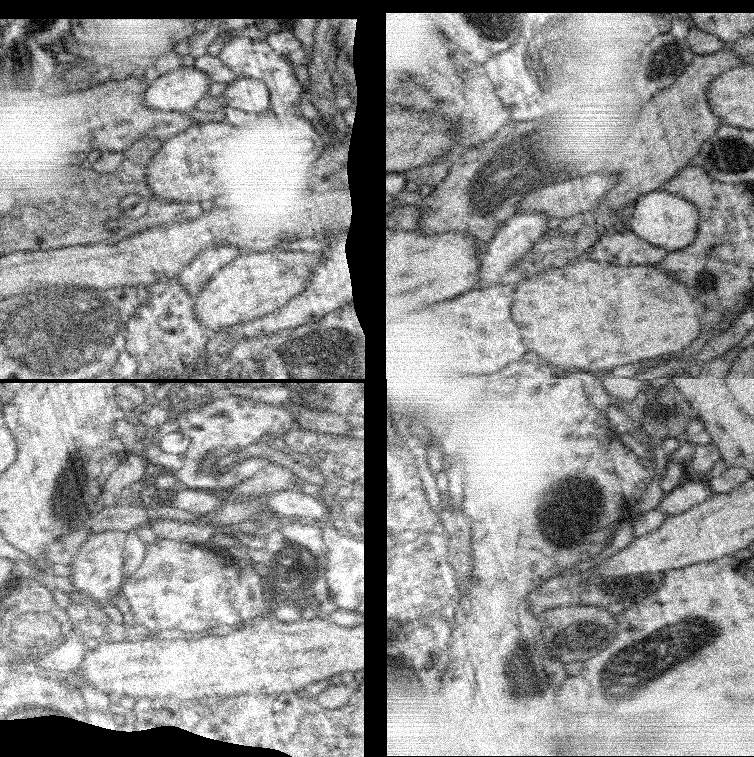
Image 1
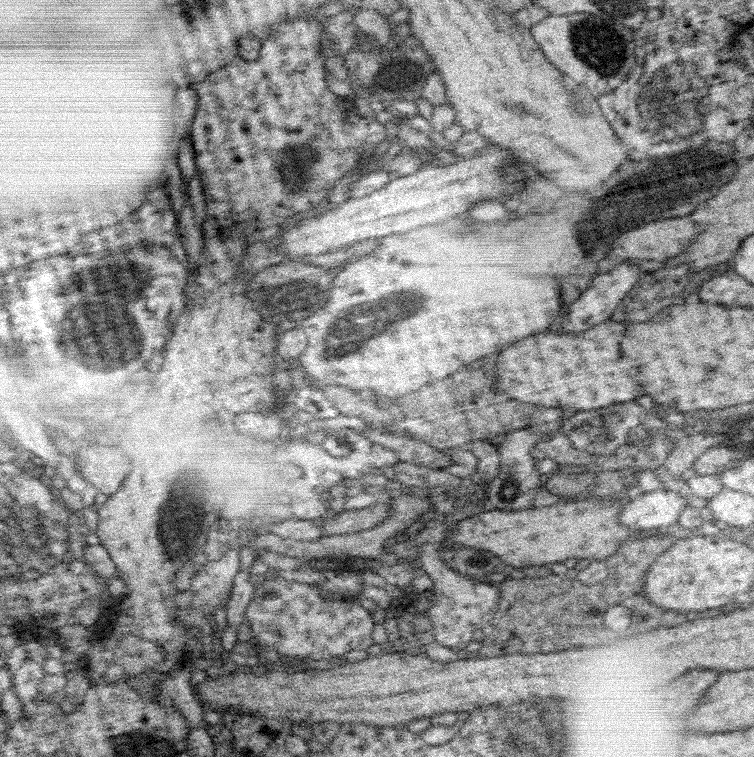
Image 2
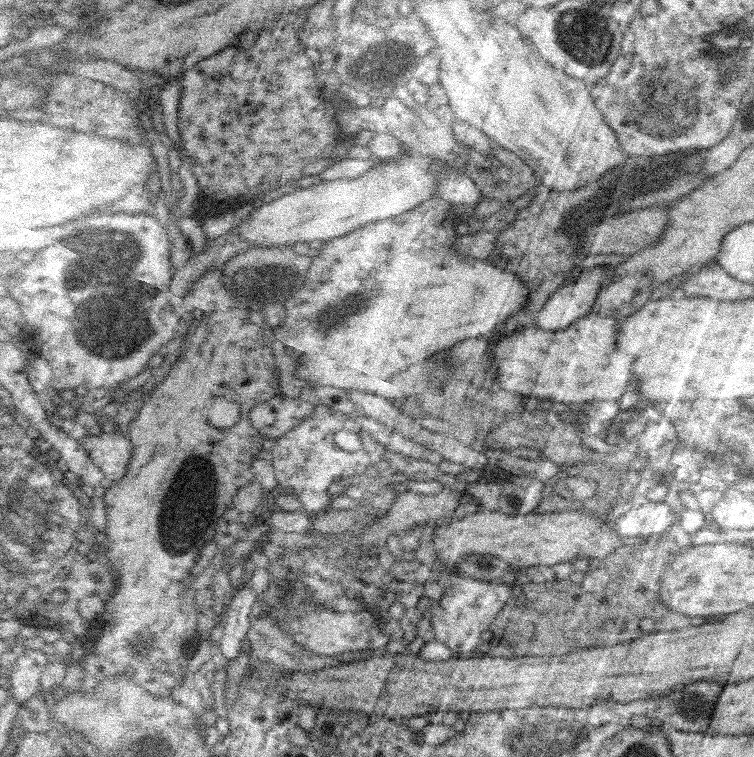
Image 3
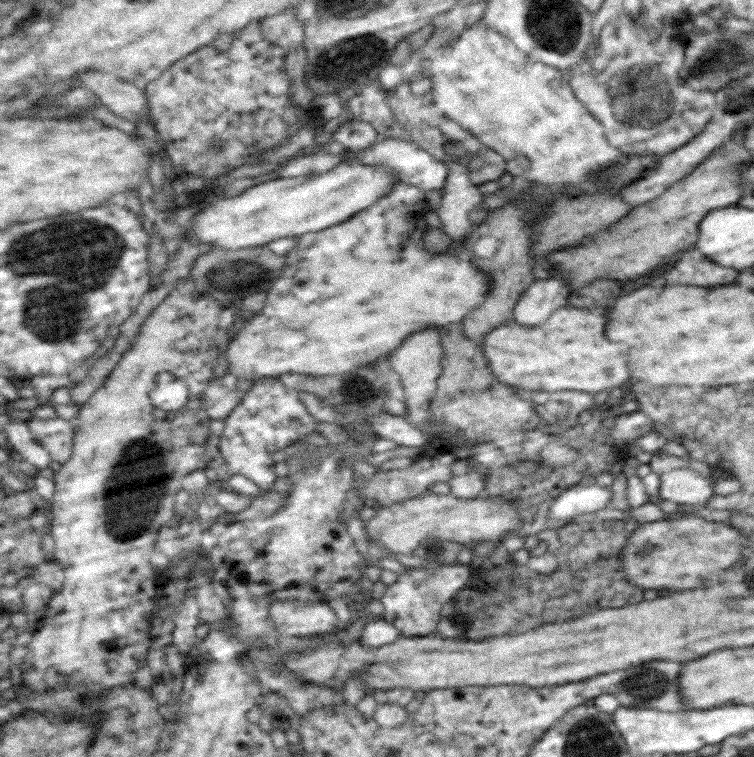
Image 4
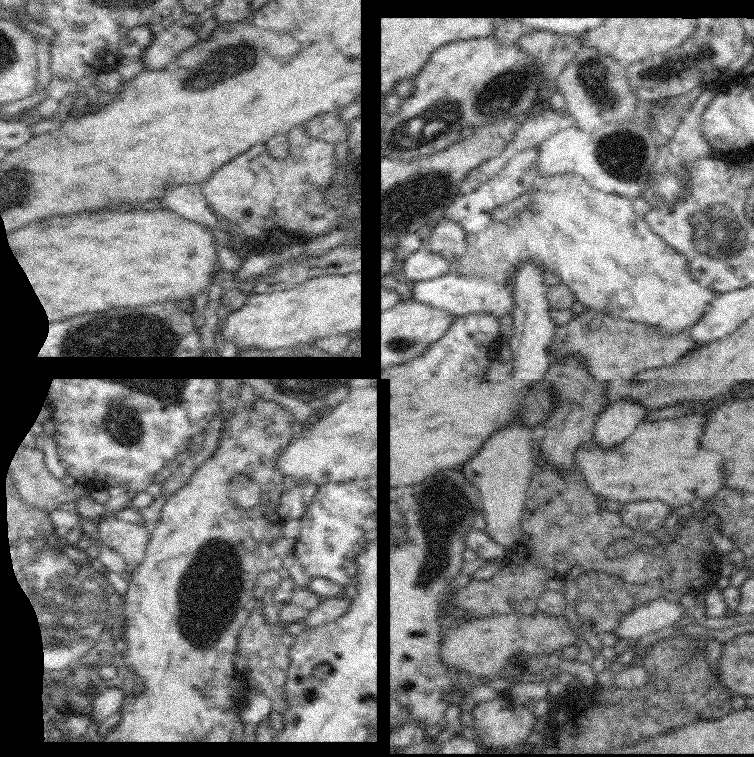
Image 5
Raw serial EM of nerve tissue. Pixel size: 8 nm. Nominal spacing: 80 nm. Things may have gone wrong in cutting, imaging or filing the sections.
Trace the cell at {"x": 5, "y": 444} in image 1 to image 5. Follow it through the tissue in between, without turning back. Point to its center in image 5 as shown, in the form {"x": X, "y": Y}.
{"x": 132, "y": 540}

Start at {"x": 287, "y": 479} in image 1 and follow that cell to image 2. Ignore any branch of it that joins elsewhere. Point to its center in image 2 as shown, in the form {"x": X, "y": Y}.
{"x": 347, "y": 523}

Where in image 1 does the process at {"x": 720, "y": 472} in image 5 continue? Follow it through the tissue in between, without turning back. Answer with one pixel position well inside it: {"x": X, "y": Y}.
{"x": 474, "y": 336}

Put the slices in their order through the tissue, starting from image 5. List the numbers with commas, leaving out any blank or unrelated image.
5, 4, 3, 2, 1

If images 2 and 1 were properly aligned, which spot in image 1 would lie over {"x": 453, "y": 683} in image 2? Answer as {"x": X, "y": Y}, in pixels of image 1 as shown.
{"x": 347, "y": 644}

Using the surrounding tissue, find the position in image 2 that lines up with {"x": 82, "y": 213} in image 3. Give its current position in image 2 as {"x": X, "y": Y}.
{"x": 95, "y": 238}

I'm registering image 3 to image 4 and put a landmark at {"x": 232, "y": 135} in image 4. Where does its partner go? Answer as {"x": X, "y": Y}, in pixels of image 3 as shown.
{"x": 253, "y": 140}

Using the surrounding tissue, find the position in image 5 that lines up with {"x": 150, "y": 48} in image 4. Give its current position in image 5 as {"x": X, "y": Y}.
{"x": 206, "y": 144}

